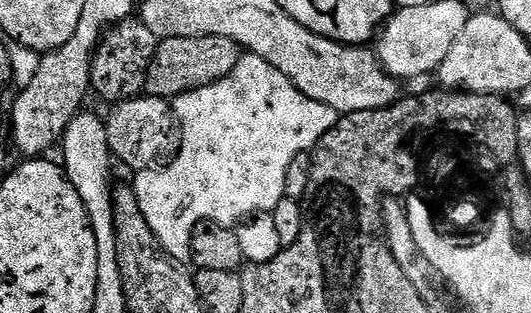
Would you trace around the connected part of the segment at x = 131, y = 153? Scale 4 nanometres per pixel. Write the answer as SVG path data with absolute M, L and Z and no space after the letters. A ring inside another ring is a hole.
M140 96L127 102L116 102L108 110L111 111L105 114L105 121L109 148L118 161L120 158L125 165L132 166L132 171L149 170L175 157L181 138L177 133L174 109L168 99Z

